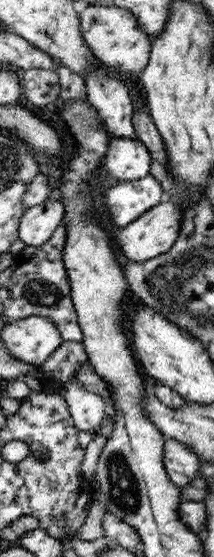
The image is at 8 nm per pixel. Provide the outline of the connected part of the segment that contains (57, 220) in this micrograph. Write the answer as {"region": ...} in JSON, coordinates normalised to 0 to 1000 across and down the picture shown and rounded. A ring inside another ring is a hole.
{"region":[[[224,355],[196,366],[121,373],[93,402],[93,431],[131,442],[187,442],[234,431],[252,415],[294,399],[304,370]]]}

